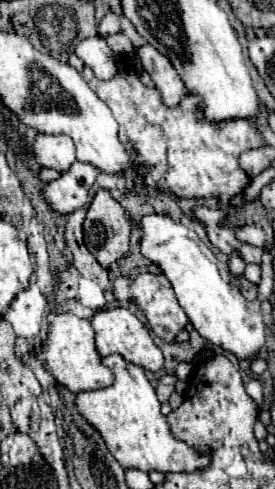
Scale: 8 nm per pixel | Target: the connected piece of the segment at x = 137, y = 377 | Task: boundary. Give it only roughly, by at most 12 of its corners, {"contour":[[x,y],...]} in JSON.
{"contour":[[121,355],[115,383],[77,409],[125,469],[201,471],[211,453],[171,435],[145,369]]}

